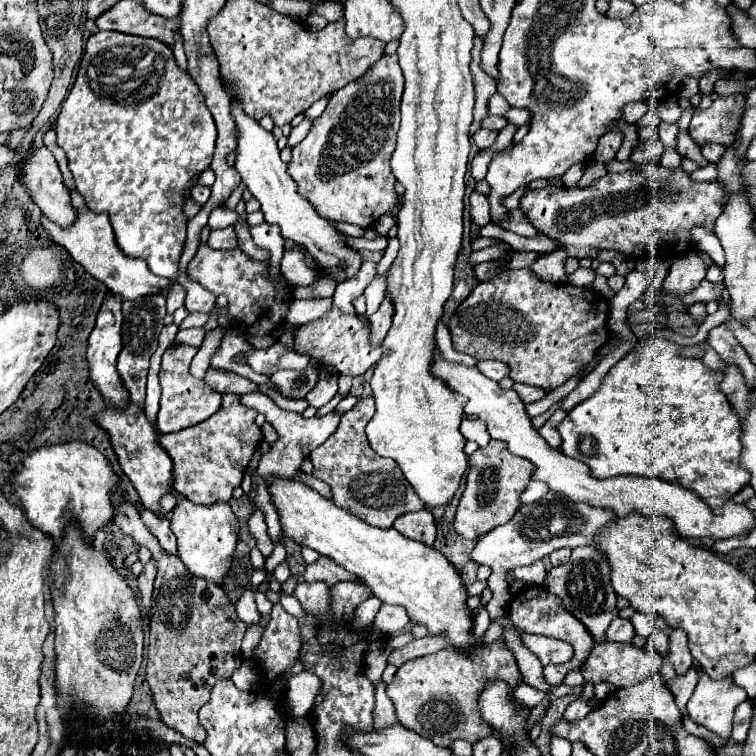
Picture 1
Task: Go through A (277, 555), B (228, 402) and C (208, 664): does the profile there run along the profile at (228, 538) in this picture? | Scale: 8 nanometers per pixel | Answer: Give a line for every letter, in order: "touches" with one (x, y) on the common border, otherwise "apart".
A: apart
B: touches (200, 503)
C: touches (196, 575)

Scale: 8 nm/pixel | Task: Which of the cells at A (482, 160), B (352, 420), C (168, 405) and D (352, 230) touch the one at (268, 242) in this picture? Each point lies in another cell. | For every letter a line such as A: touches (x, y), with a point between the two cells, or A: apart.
A: apart
B: apart
C: apart
D: apart

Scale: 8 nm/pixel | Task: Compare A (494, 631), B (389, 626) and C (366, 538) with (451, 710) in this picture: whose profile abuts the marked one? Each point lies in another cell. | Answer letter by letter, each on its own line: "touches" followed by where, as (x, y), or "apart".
A: touches (491, 642)
B: apart
C: touches (465, 650)

